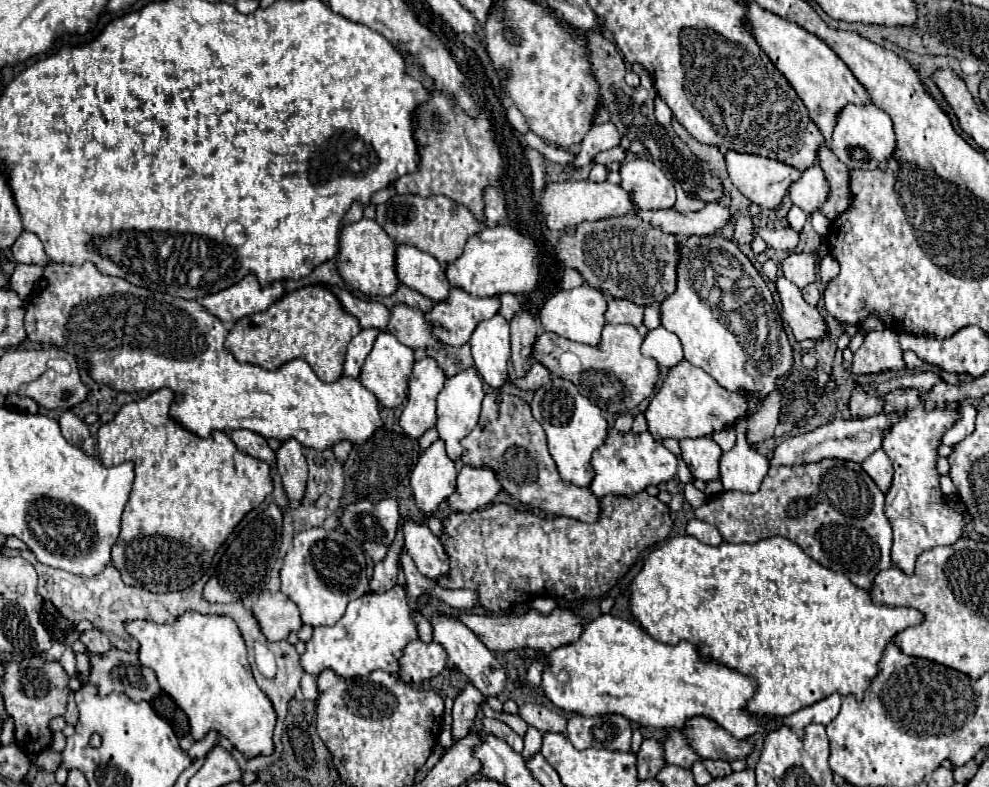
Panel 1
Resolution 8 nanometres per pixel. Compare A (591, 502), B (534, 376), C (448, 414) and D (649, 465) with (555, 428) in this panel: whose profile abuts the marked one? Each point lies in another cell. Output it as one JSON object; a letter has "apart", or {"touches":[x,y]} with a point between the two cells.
{"A":{"touches":[550,453]},"B":{"touches":[544,385]},"C":"apart","D":{"touches":[593,455]}}

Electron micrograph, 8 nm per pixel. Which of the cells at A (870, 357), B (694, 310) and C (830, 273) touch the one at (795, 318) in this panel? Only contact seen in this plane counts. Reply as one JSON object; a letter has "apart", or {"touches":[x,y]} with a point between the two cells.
{"A":"apart","B":{"touches":[781,318]},"C":"apart"}

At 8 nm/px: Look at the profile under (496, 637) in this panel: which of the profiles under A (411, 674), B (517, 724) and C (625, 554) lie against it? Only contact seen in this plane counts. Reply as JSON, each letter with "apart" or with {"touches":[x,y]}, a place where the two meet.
{"A":"apart","B":"apart","C":{"touches":[491,613]}}

